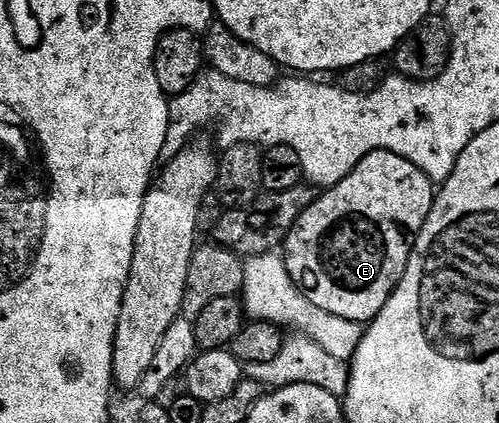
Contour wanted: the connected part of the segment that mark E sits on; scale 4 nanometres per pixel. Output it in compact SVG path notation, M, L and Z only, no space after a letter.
M377 150L352 168L344 180L323 189L314 203L296 220L284 243L284 259L291 280L304 297L333 315L361 324L374 321L398 287L408 268L410 253L430 215L436 193L435 183L416 164L387 150Z

